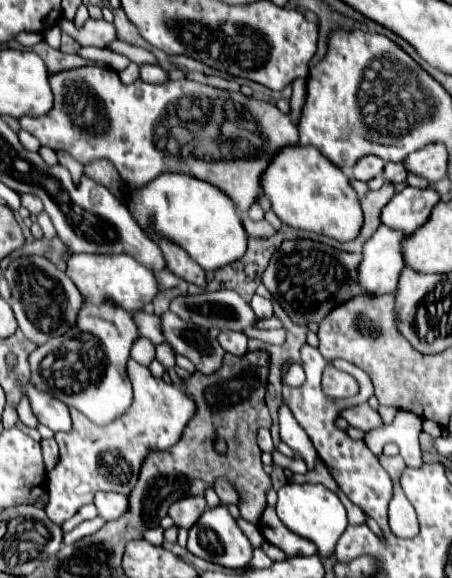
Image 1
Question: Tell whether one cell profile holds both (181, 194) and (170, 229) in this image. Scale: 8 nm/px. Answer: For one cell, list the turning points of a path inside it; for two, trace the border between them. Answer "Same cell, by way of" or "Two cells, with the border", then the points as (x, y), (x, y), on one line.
Same cell, by way of (180, 213)

